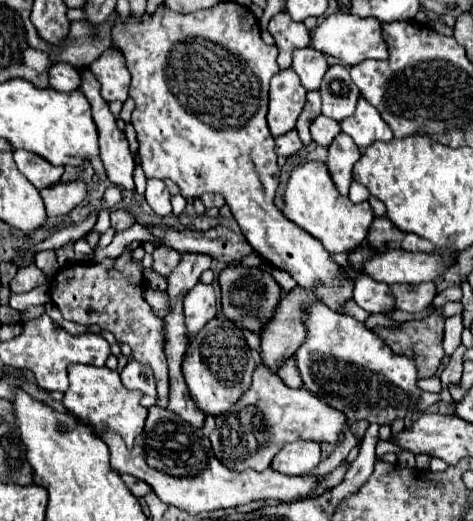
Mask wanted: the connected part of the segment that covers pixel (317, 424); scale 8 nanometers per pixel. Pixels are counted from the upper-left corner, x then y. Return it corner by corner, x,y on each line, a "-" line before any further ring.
258,366
254,370
254,382
250,390
230,408
230,412
216,418
216,430
210,434
210,442
214,446
214,454
220,462
234,470
266,470
276,452
280,452
286,444
298,440
310,442
328,442
338,444
340,436
348,426
346,414
326,406
322,398
310,394
306,388
288,388
278,374
274,374
266,366

